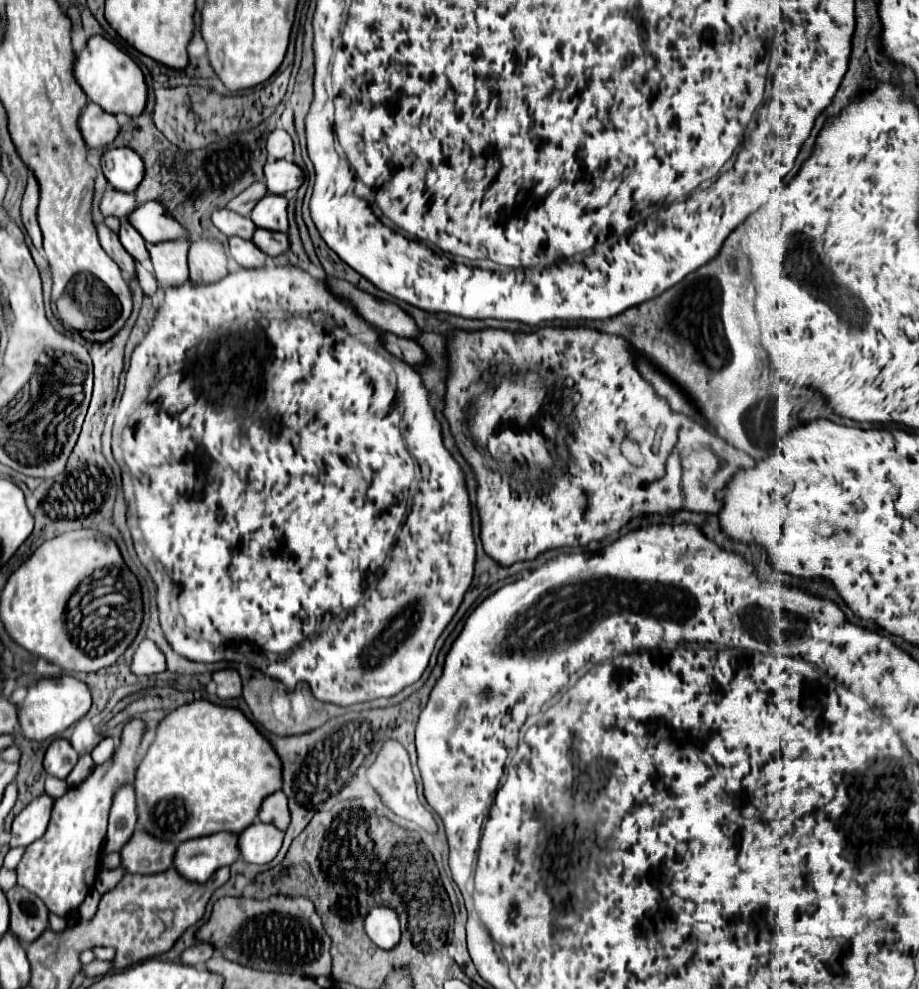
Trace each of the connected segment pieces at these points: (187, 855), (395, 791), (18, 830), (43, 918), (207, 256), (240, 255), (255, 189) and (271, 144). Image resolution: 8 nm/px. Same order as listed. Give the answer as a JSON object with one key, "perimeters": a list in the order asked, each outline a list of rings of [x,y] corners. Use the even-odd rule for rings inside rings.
{"perimeters":[[[[215,833],[177,845],[173,867],[181,877],[205,883],[223,865],[231,865],[239,857],[235,833]]],[[[387,739],[383,743],[383,747],[379,749],[375,763],[367,767],[365,775],[367,775],[369,785],[379,793],[379,797],[387,809],[391,809],[395,815],[399,815],[407,821],[417,823],[427,833],[433,833],[433,835],[437,833],[437,823],[435,823],[433,815],[421,805],[421,801],[417,797],[417,785],[415,785],[415,777],[411,771],[411,763],[409,763],[409,753],[405,751],[405,747],[399,741]]],[[[47,793],[41,795],[39,799],[33,799],[13,821],[11,827],[11,847],[27,847],[33,841],[41,839],[43,833],[49,827],[51,811],[53,811],[55,799],[49,797]]],[[[19,885],[7,891],[7,901],[11,909],[11,935],[23,945],[31,945],[49,927],[49,911],[45,903]]],[[[203,237],[191,243],[189,249],[189,275],[195,281],[211,283],[223,279],[229,269],[227,269],[227,253],[225,245],[217,239]]],[[[229,237],[229,257],[239,265],[239,267],[263,267],[265,265],[265,253],[261,253],[253,241],[239,239],[239,237]]],[[[253,183],[251,187],[247,187],[245,191],[241,191],[239,195],[235,195],[235,199],[231,199],[225,207],[247,217],[251,213],[251,209],[257,205],[257,201],[267,193],[265,183]]],[[[275,129],[267,137],[267,153],[269,159],[285,159],[293,155],[293,141],[283,129]]]]}

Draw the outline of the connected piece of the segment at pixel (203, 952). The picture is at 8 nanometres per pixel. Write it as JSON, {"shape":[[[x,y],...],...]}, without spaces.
{"shape":[[[197,943],[195,947],[189,947],[183,951],[181,961],[193,967],[203,967],[215,953],[215,947],[211,947],[211,943]]]}

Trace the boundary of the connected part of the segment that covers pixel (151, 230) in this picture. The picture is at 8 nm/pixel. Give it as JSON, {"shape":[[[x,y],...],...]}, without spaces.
{"shape":[[[139,203],[135,207],[135,213],[129,215],[129,221],[135,225],[135,229],[141,233],[141,237],[147,243],[161,243],[185,237],[185,229],[171,219],[167,209],[161,203]]]}

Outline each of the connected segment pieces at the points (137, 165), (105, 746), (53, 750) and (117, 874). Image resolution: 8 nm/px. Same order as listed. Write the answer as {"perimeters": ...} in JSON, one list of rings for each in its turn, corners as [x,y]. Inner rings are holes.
{"perimeters":[[[[111,147],[101,157],[101,167],[107,177],[107,181],[125,193],[131,193],[137,189],[137,185],[143,179],[145,167],[139,159],[137,151],[131,151],[129,147]]],[[[111,737],[103,739],[103,741],[91,751],[91,757],[93,757],[95,765],[103,765],[105,761],[113,759],[113,755],[115,755],[115,741],[113,741]]],[[[55,739],[45,753],[43,767],[45,767],[47,775],[57,777],[57,779],[67,779],[69,771],[77,763],[77,759],[79,759],[79,755],[67,739]]],[[[105,869],[97,875],[97,881],[95,881],[95,889],[105,895],[107,891],[111,891],[113,887],[117,887],[117,883],[121,881],[123,877],[123,871],[121,869]]]]}

